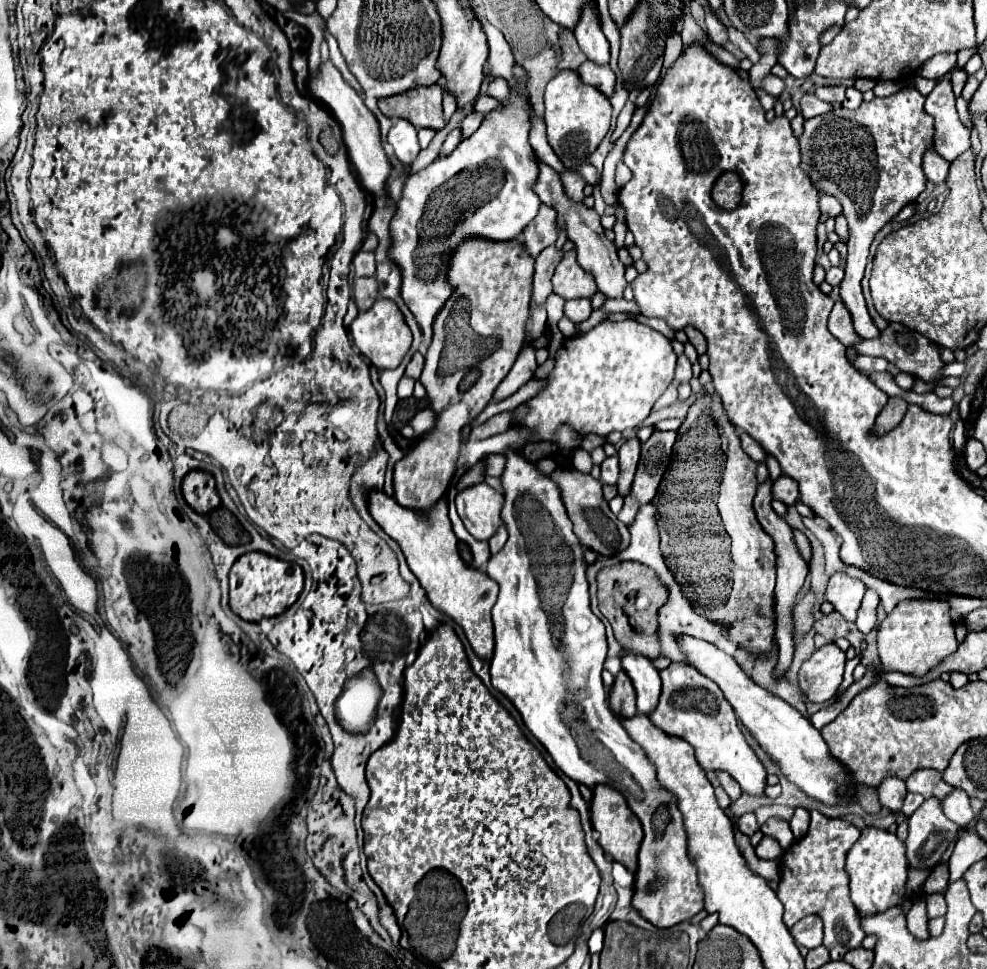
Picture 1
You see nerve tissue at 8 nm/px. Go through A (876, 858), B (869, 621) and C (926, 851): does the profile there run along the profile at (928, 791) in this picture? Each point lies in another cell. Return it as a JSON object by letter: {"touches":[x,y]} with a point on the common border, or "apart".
{"A":"apart","B":"apart","C":{"touches":[935,798]}}

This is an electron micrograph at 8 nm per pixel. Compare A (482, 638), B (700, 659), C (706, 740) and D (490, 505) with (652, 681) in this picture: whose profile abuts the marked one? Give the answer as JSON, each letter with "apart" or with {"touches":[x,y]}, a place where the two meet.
{"A":"apart","B":"apart","C":{"touches":[659,693]},"D":"apart"}

